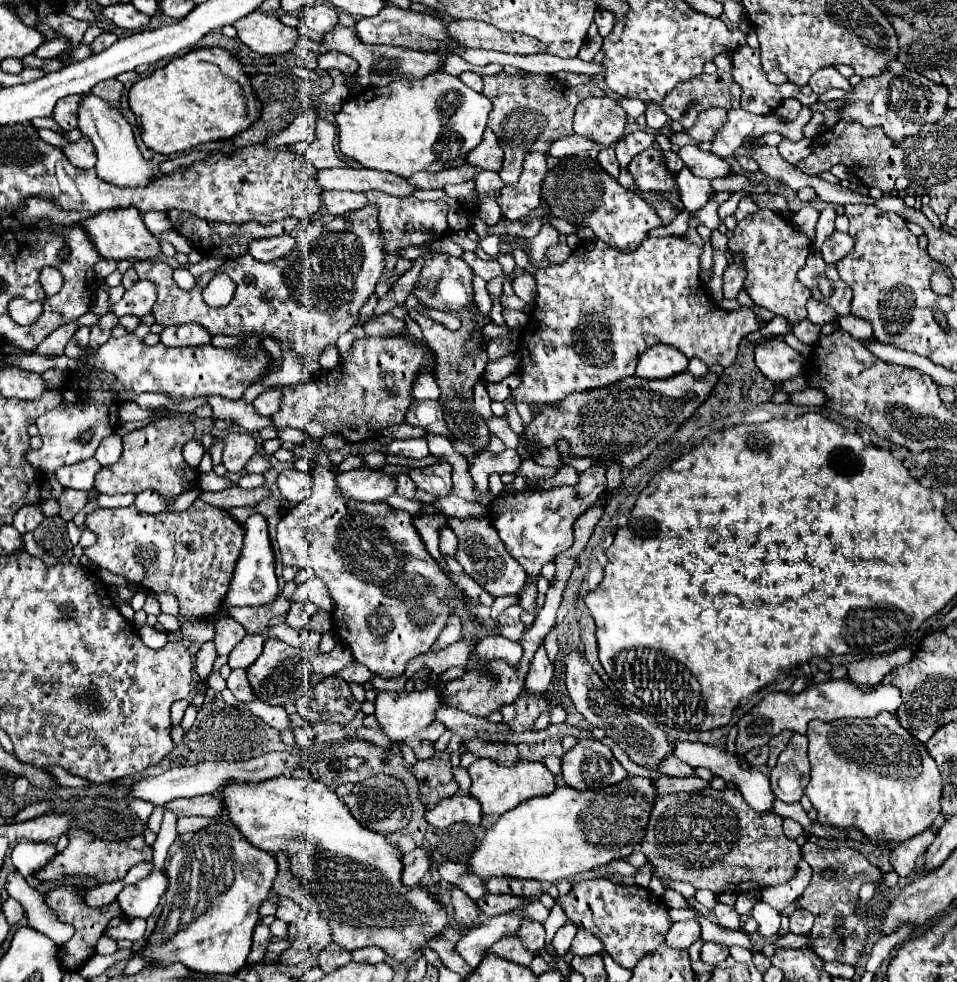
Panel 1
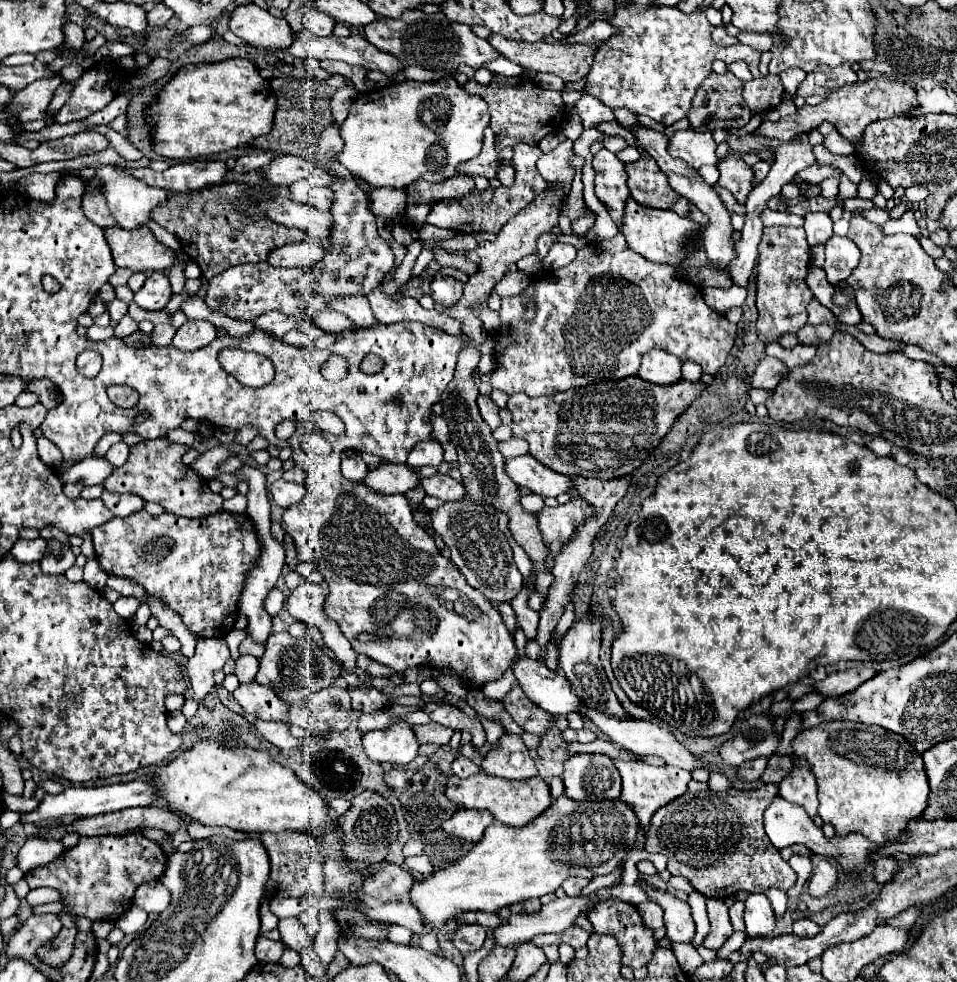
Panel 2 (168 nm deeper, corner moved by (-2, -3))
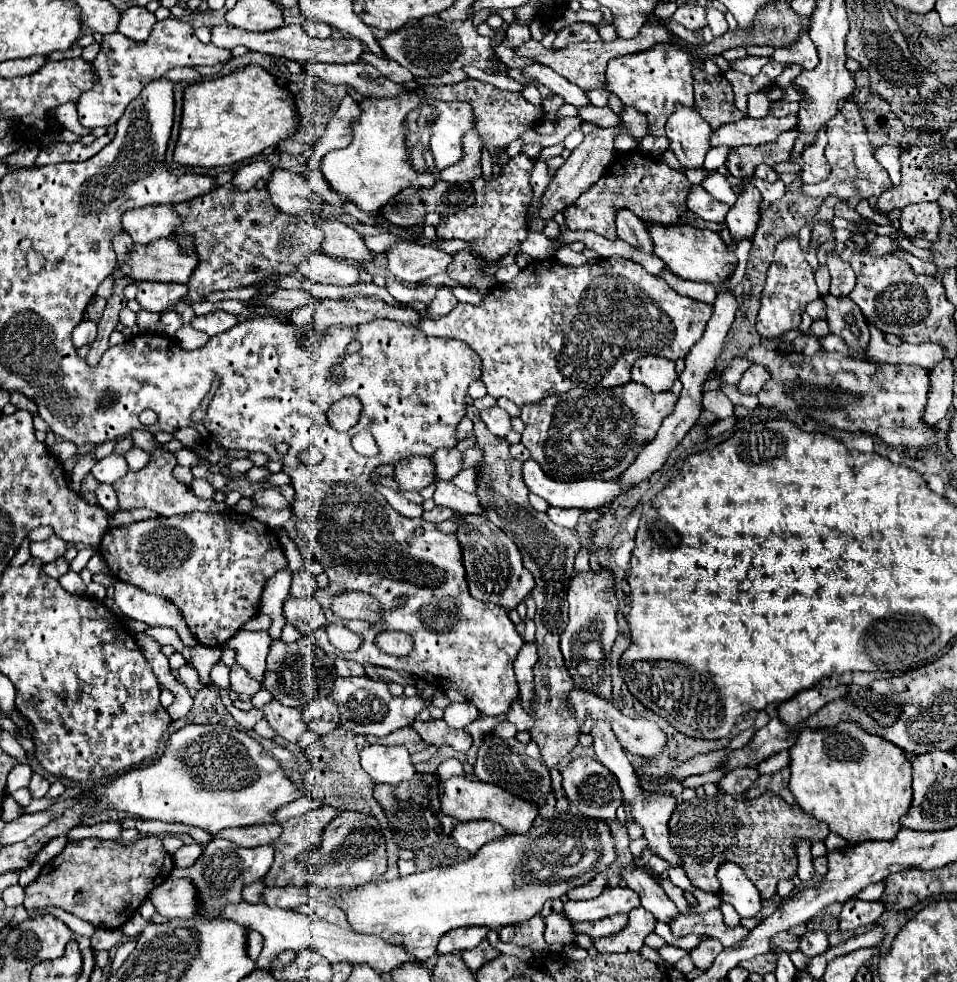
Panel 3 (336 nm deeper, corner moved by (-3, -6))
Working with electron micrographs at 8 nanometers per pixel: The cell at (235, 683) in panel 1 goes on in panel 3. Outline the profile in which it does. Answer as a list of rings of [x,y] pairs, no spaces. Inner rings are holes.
[[[273,700],[271,704],[267,704],[263,708],[265,718],[269,720],[271,728],[283,736],[287,742],[297,744],[301,734],[305,732],[305,722],[301,718],[301,712],[297,708],[287,708],[287,706],[279,706],[277,700]]]

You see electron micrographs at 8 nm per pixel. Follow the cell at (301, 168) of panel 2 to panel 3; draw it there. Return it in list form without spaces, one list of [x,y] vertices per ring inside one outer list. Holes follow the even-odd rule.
[[[253,162],[253,164],[239,168],[233,174],[231,184],[237,190],[253,190],[253,188],[261,190],[261,188],[265,188],[265,182],[271,172],[273,172],[273,166],[269,166],[267,162]]]

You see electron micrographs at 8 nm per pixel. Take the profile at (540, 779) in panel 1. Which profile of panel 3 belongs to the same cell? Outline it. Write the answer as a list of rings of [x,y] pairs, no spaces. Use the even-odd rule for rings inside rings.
[[[453,776],[441,786],[441,812],[455,818],[457,822],[473,822],[473,820],[491,820],[501,824],[509,834],[525,834],[533,820],[537,818],[537,806],[529,806],[521,798],[513,798],[513,794],[501,790],[499,786],[489,786],[487,782],[477,782],[467,776]]]

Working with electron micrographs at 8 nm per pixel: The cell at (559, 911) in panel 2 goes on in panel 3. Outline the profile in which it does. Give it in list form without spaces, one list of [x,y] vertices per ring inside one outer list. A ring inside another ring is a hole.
[[[615,886],[615,888],[605,888],[597,898],[591,898],[591,900],[581,900],[581,902],[567,900],[563,914],[571,922],[587,922],[587,920],[591,922],[619,912],[631,912],[639,904],[641,902],[637,892],[625,886]]]

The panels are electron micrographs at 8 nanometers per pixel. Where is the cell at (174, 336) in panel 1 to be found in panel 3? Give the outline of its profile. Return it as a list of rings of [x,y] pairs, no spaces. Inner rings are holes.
[[[185,324],[185,326],[181,326],[181,328],[175,332],[175,340],[177,340],[177,344],[179,344],[181,348],[193,350],[193,348],[205,346],[205,342],[209,340],[209,336],[207,336],[205,332],[201,332],[201,330],[195,330],[193,326]]]

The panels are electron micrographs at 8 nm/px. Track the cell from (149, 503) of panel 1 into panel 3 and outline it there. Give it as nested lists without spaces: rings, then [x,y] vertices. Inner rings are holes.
[[[99,484],[97,490],[95,490],[95,494],[97,494],[99,504],[101,504],[109,514],[113,514],[113,512],[117,510],[117,498],[115,498],[115,490],[111,488],[111,484]]]

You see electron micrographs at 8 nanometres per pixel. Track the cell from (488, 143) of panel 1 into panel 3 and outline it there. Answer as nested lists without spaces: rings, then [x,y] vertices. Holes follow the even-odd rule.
[[[467,130],[467,134],[463,136],[463,158],[441,170],[441,180],[445,182],[467,182],[473,180],[475,176],[481,174],[481,138],[477,136],[477,132]]]

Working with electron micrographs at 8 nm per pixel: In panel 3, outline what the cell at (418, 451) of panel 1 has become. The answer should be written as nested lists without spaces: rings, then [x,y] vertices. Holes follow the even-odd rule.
[[[441,448],[433,454],[433,464],[437,466],[439,480],[451,480],[463,468],[463,454],[457,448]]]

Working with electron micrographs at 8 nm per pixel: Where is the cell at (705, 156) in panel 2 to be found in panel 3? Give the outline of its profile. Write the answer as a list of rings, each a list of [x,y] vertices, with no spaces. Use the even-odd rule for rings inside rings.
[[[683,104],[675,106],[675,112],[669,116],[665,126],[665,134],[671,140],[669,148],[675,152],[675,156],[685,168],[703,166],[703,158],[711,148],[711,132],[713,130],[709,122],[699,114],[699,110],[695,106],[689,108]]]

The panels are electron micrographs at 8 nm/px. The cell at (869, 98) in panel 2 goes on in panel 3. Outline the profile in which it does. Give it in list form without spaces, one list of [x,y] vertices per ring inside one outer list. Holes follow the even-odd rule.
[[[795,114],[783,116],[783,118],[775,118],[775,116],[765,116],[765,118],[749,118],[743,116],[737,122],[725,124],[721,128],[717,128],[711,136],[709,142],[711,146],[759,146],[759,144],[767,144],[773,142],[781,132],[787,132],[791,128],[795,128],[799,122],[799,118]]]

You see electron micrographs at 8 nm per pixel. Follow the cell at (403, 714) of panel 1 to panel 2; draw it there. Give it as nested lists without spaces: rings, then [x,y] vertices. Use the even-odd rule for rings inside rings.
[[[398,717],[388,729],[370,731],[362,739],[364,751],[372,761],[392,763],[396,767],[404,767],[418,755],[418,739],[412,723],[406,717]]]

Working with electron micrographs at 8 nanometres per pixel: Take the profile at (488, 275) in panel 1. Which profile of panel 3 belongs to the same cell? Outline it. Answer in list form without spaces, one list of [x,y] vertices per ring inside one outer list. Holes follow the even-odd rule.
[[[399,240],[385,250],[391,274],[401,282],[423,282],[429,276],[445,272],[449,264],[449,254],[439,252],[431,246],[421,246],[417,242]]]

